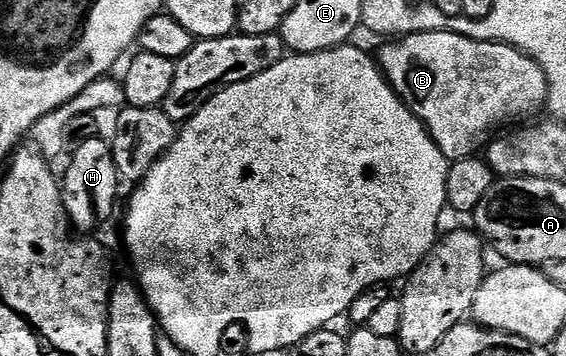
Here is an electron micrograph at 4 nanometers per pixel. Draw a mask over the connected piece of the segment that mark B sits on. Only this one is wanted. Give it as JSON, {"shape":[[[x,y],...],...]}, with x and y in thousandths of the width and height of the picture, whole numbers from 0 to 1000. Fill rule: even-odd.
{"shape":[[[721,93],[714,104],[691,112],[682,121],[670,149],[664,149],[664,169],[682,219],[694,244],[703,275],[716,289],[724,309],[739,326],[739,337],[753,354],[753,365],[760,371],[760,385],[770,402],[770,413],[777,413],[777,424],[788,438],[790,455],[800,458],[818,452],[823,441],[836,441],[846,424],[857,421],[866,404],[869,388],[882,368],[892,365],[896,357],[906,354],[910,346],[928,343],[942,317],[951,317],[966,303],[965,270],[968,267],[968,233],[956,183],[936,160],[920,138],[912,138],[905,126],[885,126],[882,115],[843,115],[832,104],[820,98],[806,98],[804,93]]]}

